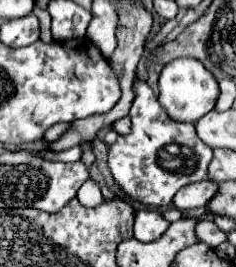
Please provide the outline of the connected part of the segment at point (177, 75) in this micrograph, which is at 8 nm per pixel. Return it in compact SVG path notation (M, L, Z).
M182 57L168 63L160 73L158 87L160 87L158 101L174 121L196 123L200 117L214 109L214 103L218 99L218 81L198 59Z

